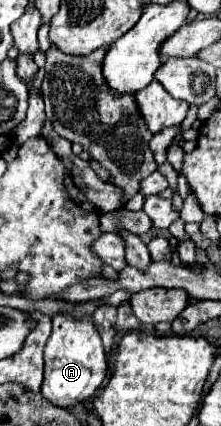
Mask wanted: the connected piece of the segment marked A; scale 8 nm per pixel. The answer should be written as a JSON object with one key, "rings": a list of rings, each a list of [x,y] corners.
{"rings":[[[55,314],[53,330],[45,346],[45,378],[41,394],[55,406],[71,408],[93,396],[95,390],[105,380],[105,374],[107,374],[107,358],[91,316],[77,320],[69,314]]]}

